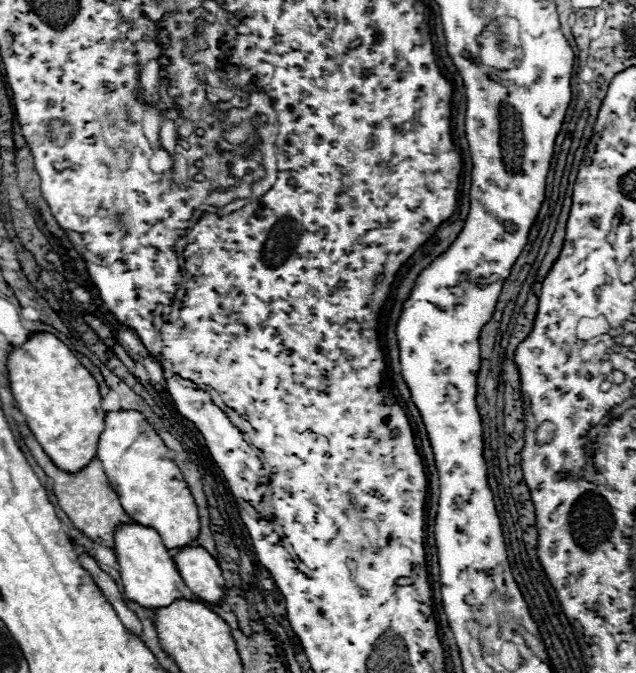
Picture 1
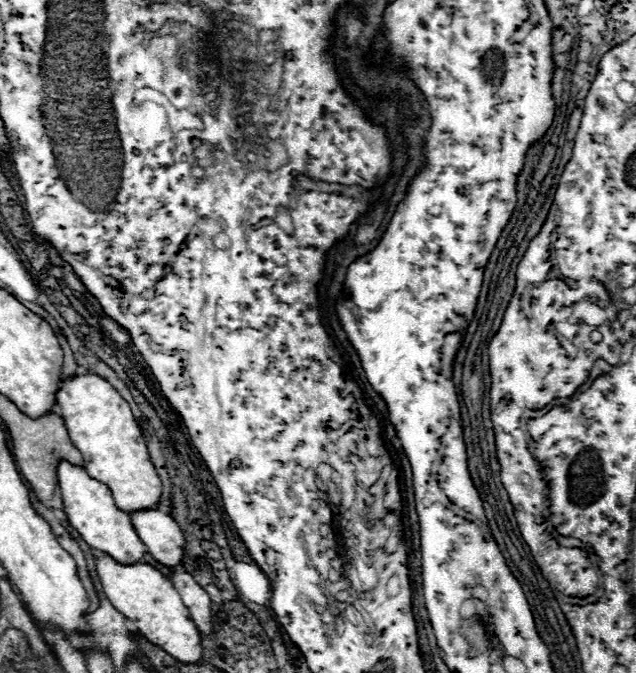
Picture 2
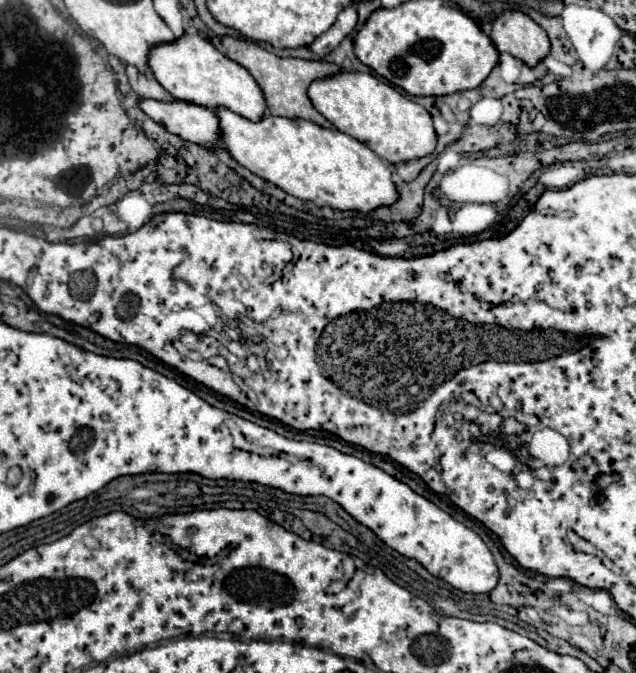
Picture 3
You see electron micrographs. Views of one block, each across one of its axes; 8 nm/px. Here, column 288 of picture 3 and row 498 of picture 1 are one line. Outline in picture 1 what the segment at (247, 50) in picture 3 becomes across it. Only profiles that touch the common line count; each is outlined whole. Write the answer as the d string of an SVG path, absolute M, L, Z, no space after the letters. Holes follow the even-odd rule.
M20 420L18 426L20 426L20 434L22 434L22 438L24 438L24 442L26 442L30 454L36 458L38 466L46 472L46 476L52 478L52 482L54 482L52 490L54 490L54 494L56 494L56 498L58 498L58 504L60 504L60 508L68 514L68 518L72 520L72 524L74 524L78 530L82 530L82 532L84 532L90 540L94 540L96 544L114 550L114 532L116 532L116 528L118 528L120 524L130 524L130 522L134 522L134 520L132 520L132 518L124 512L124 508L120 506L120 500L118 500L118 496L114 494L114 490L112 490L112 486L110 486L108 478L106 478L106 472L104 472L100 460L98 460L98 458L92 460L80 474L66 474L66 472L62 472L60 468L54 466L54 462L48 458L48 454L42 450L42 446L34 440L34 436L32 436L32 432L28 430L28 426L24 424L24 420Z

